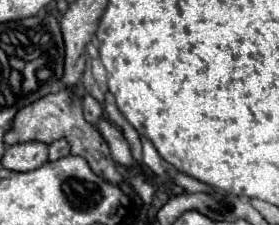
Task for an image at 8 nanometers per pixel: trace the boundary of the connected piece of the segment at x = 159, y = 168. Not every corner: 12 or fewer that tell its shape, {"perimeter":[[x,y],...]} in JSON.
{"perimeter":[[149,140],[143,142],[143,164],[153,174],[165,176],[161,156]]}

